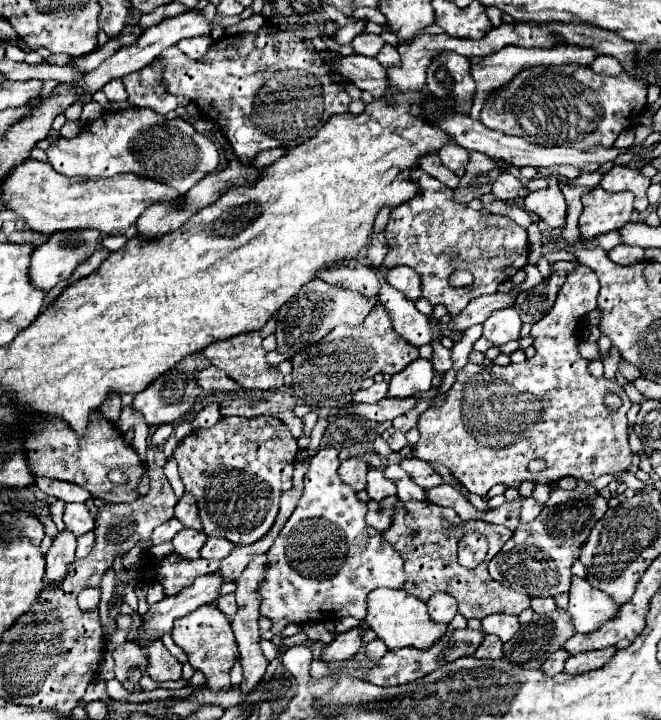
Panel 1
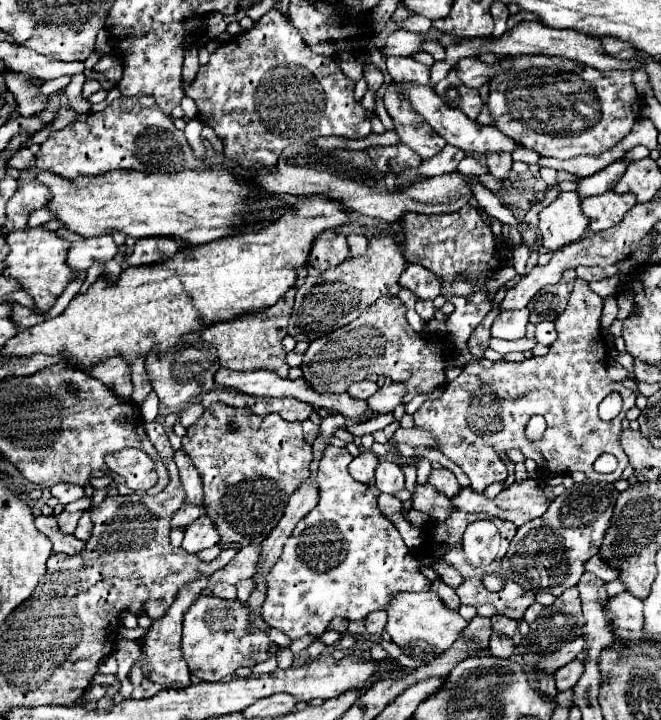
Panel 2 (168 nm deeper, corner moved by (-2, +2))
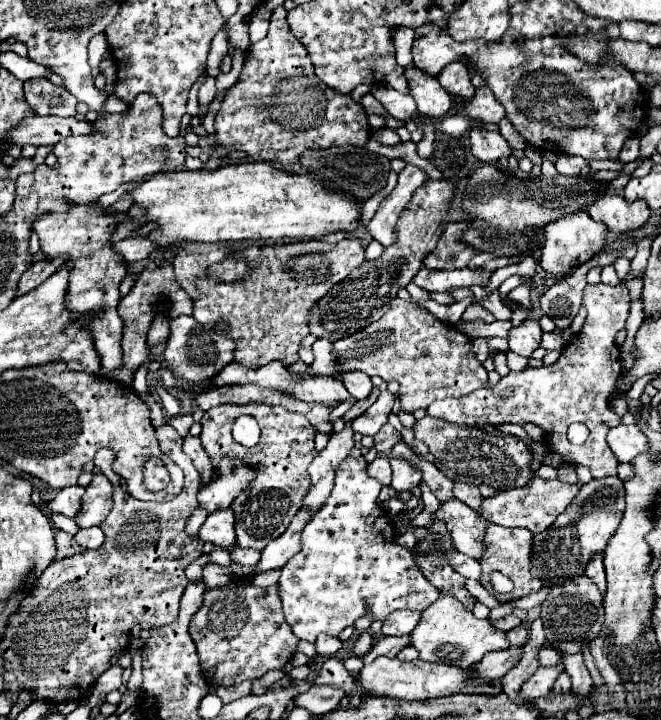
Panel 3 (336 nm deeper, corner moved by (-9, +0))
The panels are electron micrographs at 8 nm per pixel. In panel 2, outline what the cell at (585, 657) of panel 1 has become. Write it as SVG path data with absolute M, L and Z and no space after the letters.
M573 660L573 662L569 662L567 666L559 668L559 670L555 672L557 690L571 690L571 688L577 684L577 680L581 678L583 670L585 670L583 660Z

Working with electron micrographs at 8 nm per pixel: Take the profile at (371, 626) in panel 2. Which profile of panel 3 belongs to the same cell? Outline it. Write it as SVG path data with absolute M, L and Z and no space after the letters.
M412 610L392 612L384 620L382 634L384 636L404 636L404 634L410 634L412 628L418 626L418 620L420 620L420 612L412 612Z

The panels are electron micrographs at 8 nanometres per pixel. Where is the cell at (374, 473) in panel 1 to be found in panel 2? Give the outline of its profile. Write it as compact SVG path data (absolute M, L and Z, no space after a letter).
M381 460L375 470L375 486L385 494L399 494L405 488L405 476L393 460Z

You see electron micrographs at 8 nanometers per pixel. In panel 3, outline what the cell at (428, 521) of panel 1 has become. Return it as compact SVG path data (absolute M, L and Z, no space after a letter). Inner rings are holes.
M490 524L488 526L488 534L486 534L486 554L484 554L484 560L482 560L482 586L492 592L496 598L500 600L510 600L510 598L520 598L520 596L526 596L526 594L532 594L532 592L538 592L542 588L542 582L532 574L532 568L530 568L530 552L532 552L532 532L526 530L526 528L504 528L504 526L498 526L498 524ZM492 572L502 572L504 576L508 576L512 582L514 582L514 590L506 596L500 596L492 590L492 584L490 584L490 574Z

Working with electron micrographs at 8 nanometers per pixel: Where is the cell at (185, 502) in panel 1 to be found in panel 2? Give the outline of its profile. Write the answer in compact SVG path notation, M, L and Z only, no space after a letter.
M183 450L175 452L175 462L177 462L181 484L183 484L183 490L185 490L185 502L193 504L193 506L195 504L201 506L203 504L203 488L201 488L201 478L199 478L197 470L193 468L191 460L185 458Z

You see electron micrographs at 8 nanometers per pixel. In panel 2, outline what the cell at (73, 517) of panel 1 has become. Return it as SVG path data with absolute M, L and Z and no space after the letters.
M85 510L79 518L79 524L77 524L77 530L75 530L75 536L79 540L87 540L91 536L91 530L93 530L93 522L91 522L91 516L89 516L89 510Z

